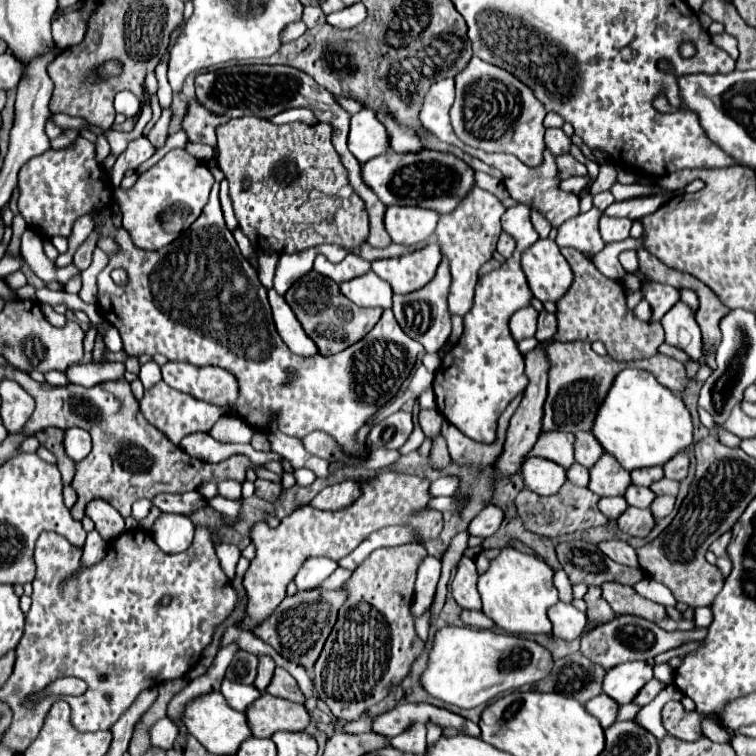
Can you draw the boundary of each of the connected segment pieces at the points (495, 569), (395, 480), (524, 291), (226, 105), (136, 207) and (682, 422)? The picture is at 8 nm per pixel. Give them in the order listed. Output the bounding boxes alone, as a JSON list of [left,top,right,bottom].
[[478,549,558,635],[240,471,442,631],[434,203,538,443],[194,65,390,247],[116,149,214,251],[590,369,692,471]]

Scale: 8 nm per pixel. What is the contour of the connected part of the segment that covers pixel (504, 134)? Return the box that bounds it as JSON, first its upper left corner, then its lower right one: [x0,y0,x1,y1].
[450,57,546,167]

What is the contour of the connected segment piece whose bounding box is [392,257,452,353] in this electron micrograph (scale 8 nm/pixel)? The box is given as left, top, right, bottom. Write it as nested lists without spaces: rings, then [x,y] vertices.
[[[442,257],[438,271],[428,285],[408,295],[394,295],[392,311],[396,315],[398,325],[402,327],[402,331],[406,331],[406,335],[420,341],[428,353],[440,351],[446,345],[452,331],[450,311],[448,311],[448,291],[450,291],[450,267],[448,267],[448,259]]]

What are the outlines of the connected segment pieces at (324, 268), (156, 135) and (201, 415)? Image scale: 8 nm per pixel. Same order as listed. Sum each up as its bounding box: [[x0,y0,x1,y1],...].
[[314,255,370,283],[146,109,170,149],[140,380,234,445]]

